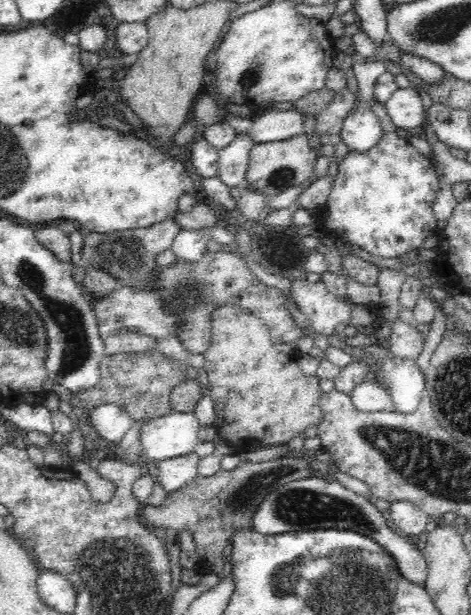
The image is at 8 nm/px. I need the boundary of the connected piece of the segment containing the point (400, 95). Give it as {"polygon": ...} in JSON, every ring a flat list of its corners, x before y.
{"polygon":[[413,87,396,89,384,104,398,128,414,129,425,122,426,109,422,94]]}

